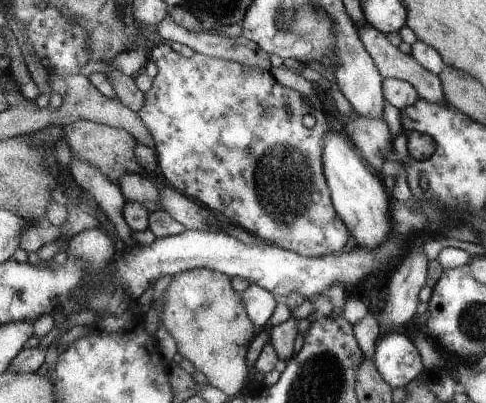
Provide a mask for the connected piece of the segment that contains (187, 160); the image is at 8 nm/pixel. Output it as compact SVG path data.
M160 44L150 49L150 59L158 66L158 73L153 77L152 87L147 91L147 100L144 101L144 109L140 109L139 115L146 129L154 137L154 149L160 169L159 178L168 183L186 197L192 198L210 212L224 216L230 223L238 223L240 229L258 239L264 239L269 244L280 246L284 250L294 251L306 257L322 257L334 252L347 250L346 243L350 243L351 233L347 225L338 219L334 202L331 200L330 186L323 171L323 147L324 133L328 131L328 123L323 112L310 107L303 95L288 87L282 87L272 75L271 71L262 71L256 66L246 66L240 62L231 62L200 53L195 53L186 58L174 51L170 45Z

